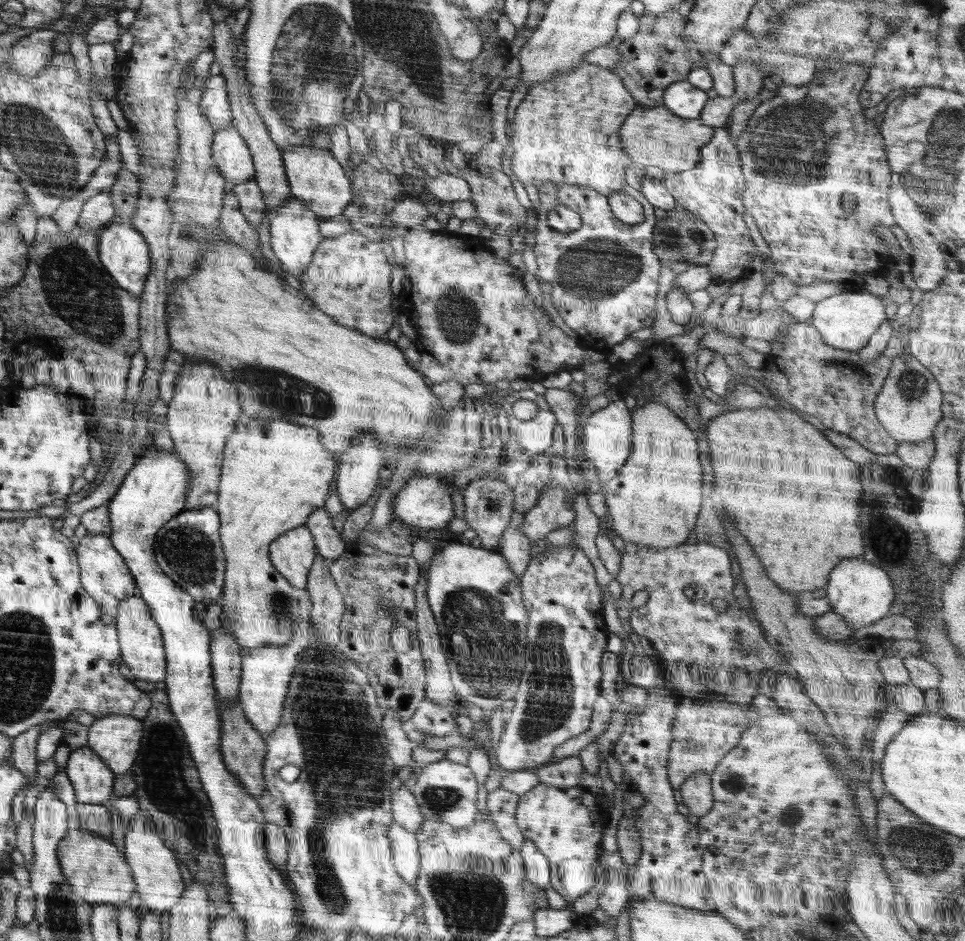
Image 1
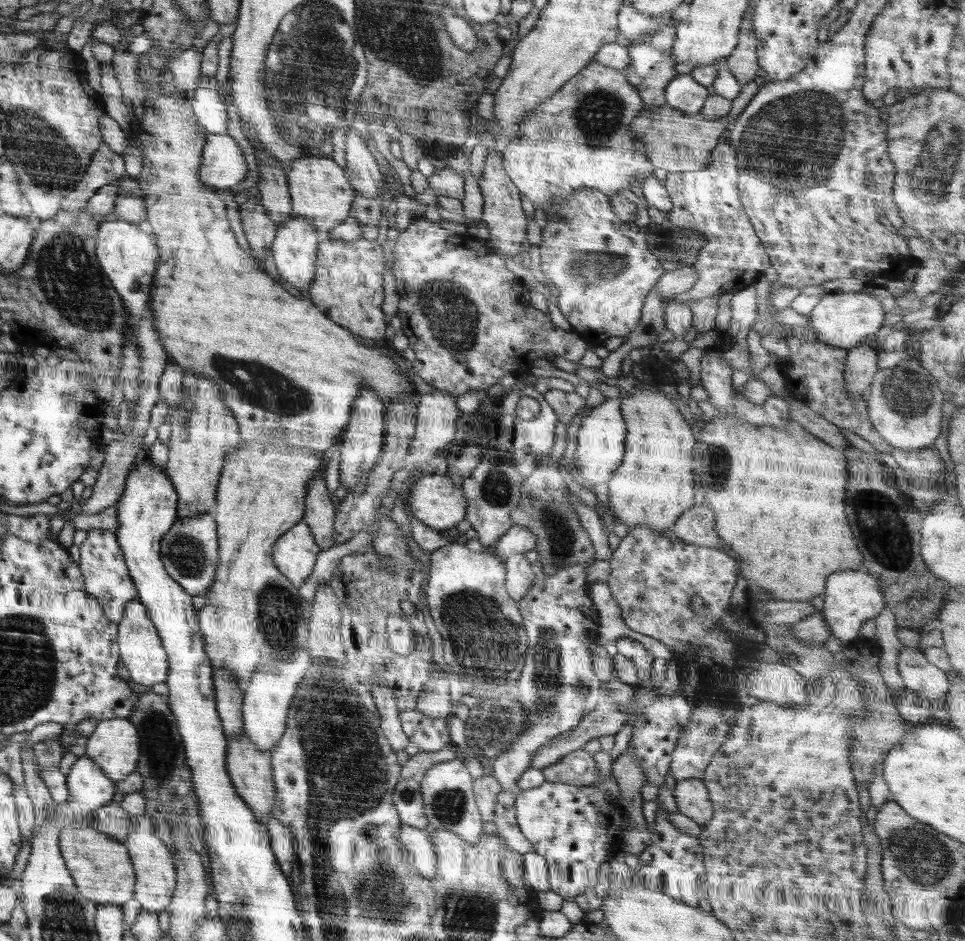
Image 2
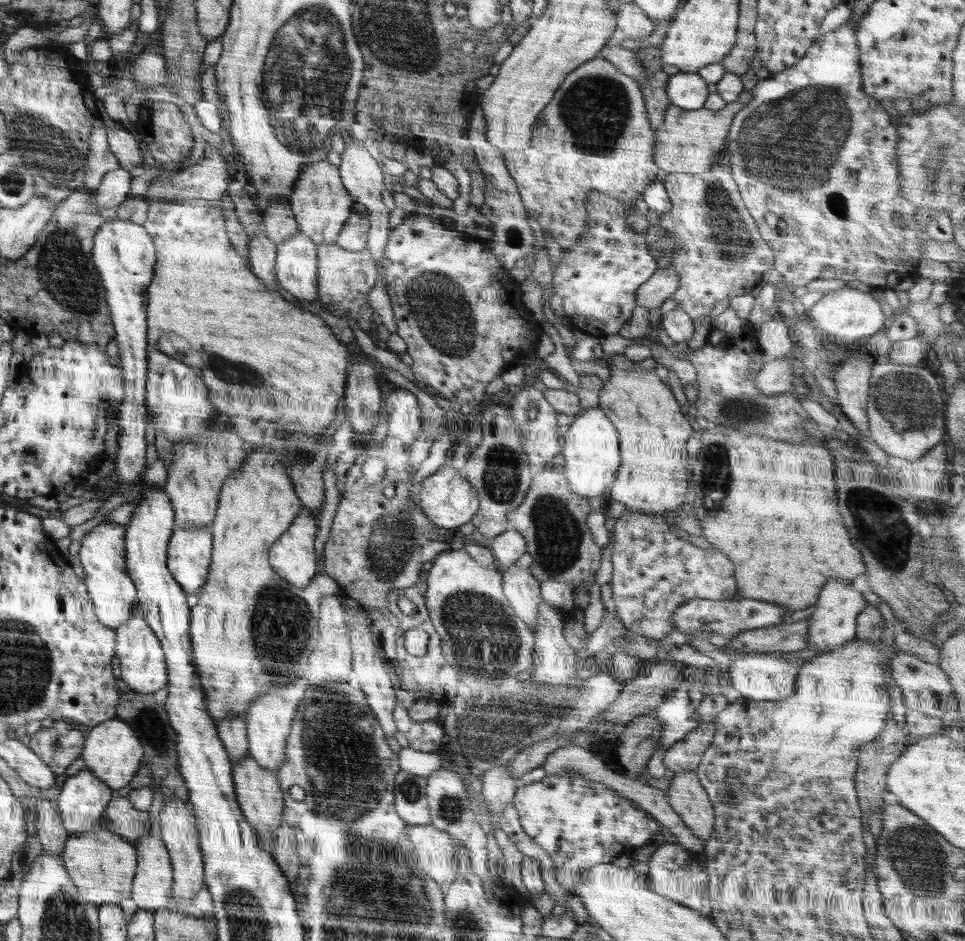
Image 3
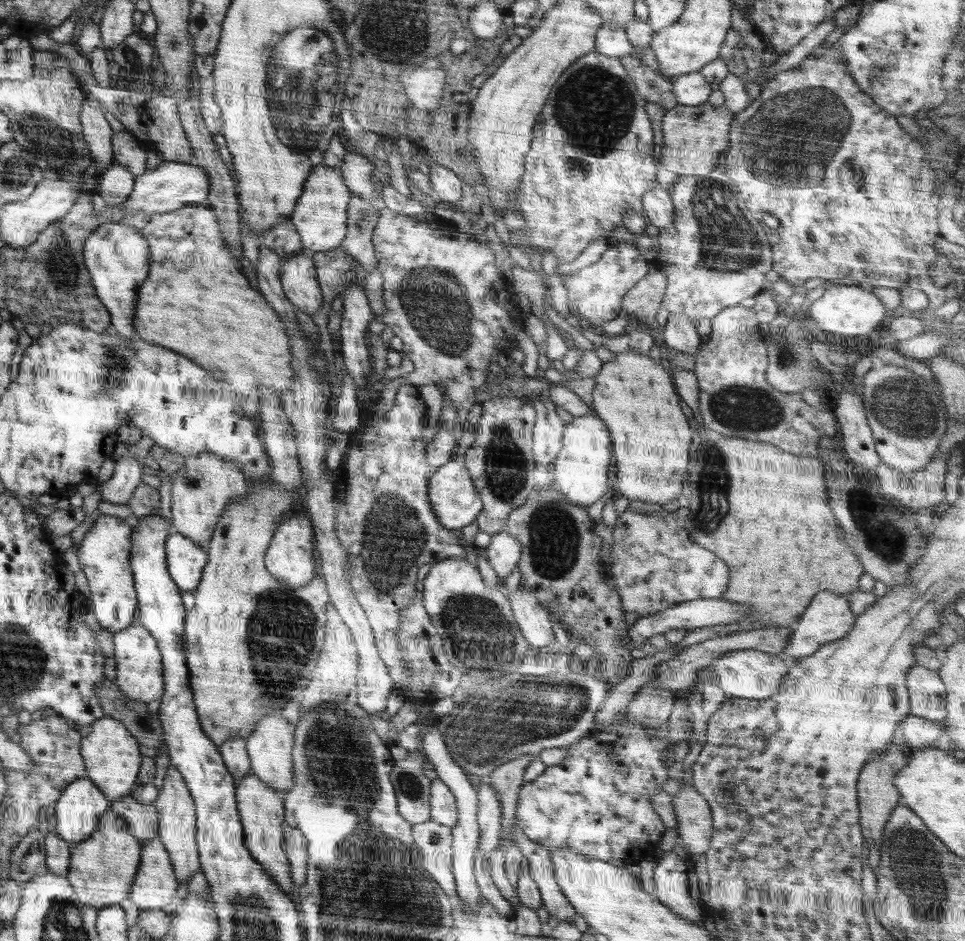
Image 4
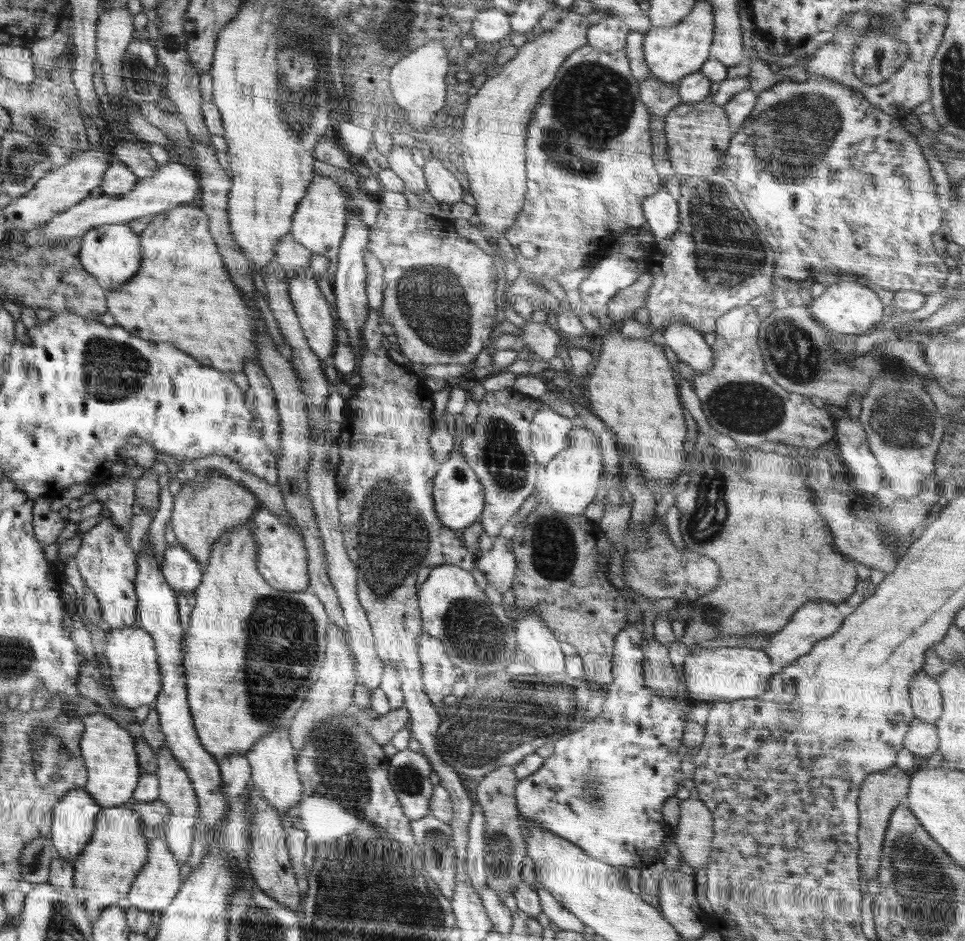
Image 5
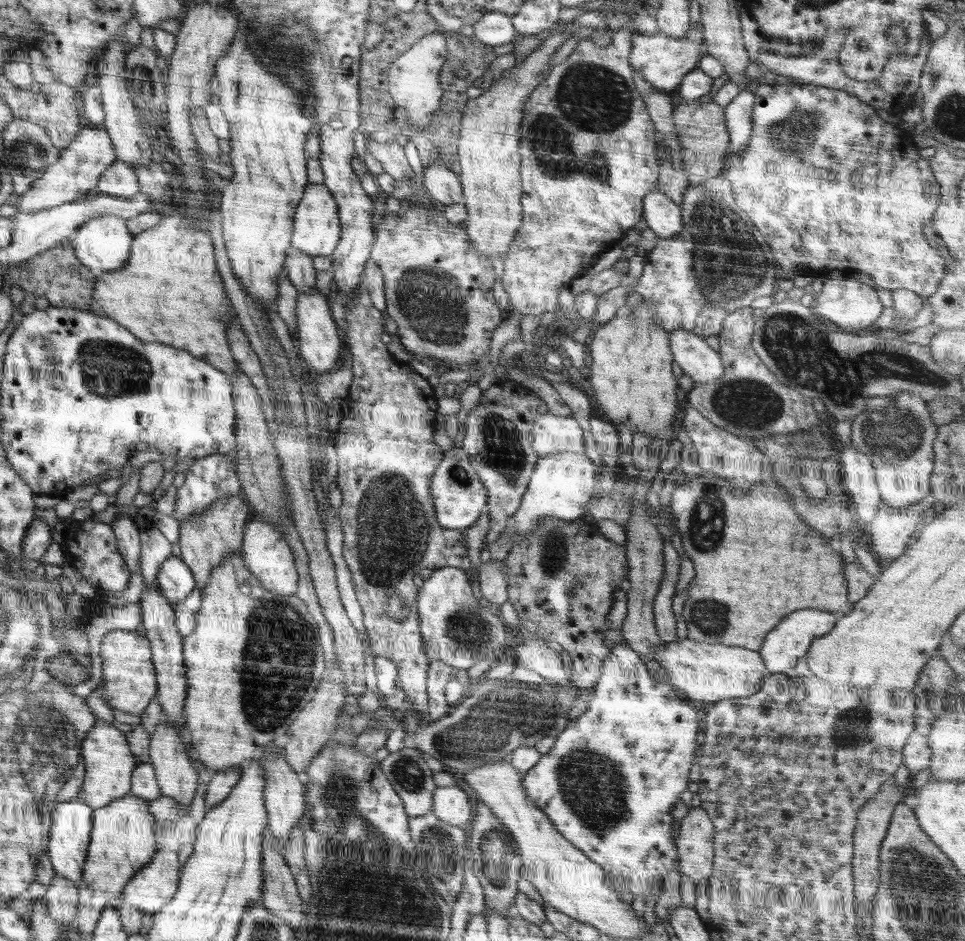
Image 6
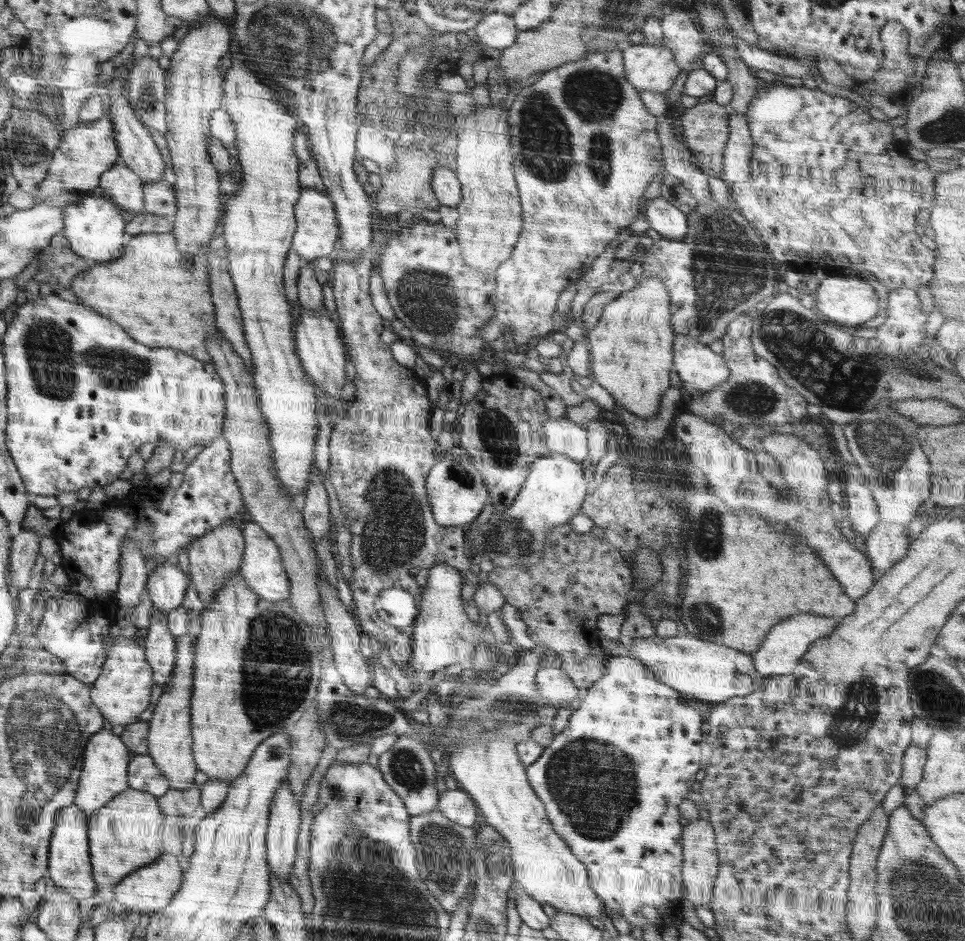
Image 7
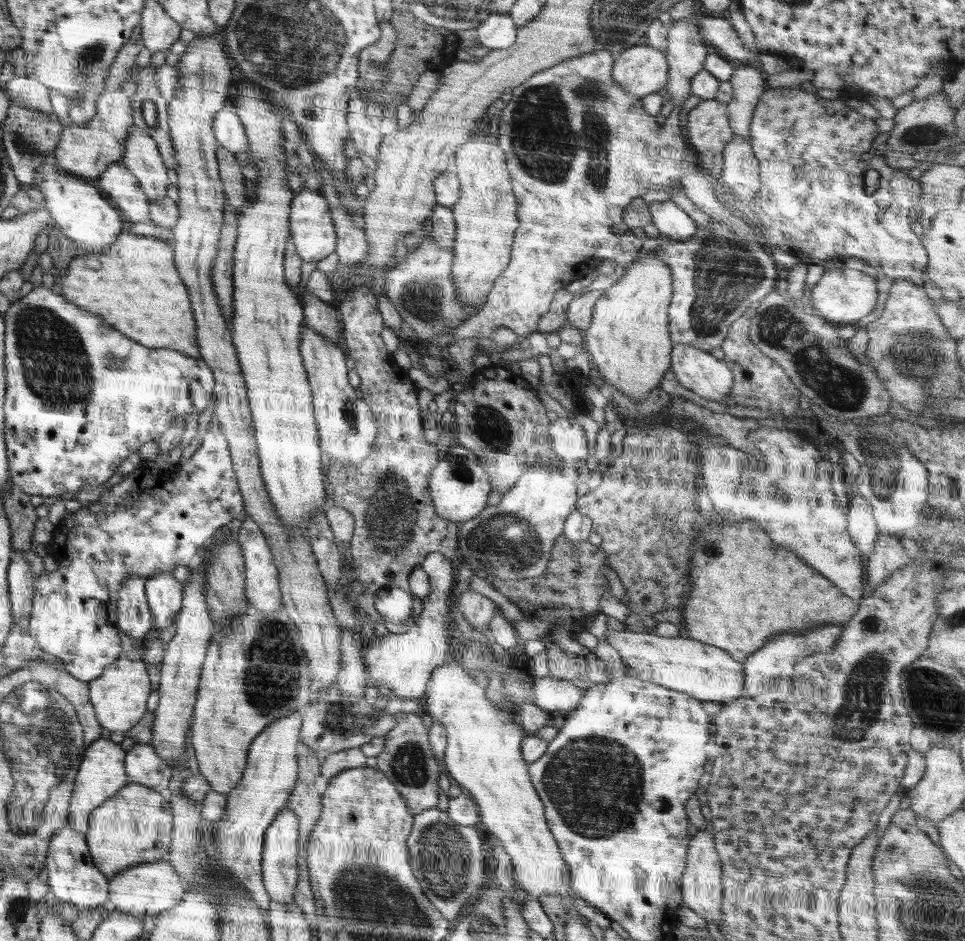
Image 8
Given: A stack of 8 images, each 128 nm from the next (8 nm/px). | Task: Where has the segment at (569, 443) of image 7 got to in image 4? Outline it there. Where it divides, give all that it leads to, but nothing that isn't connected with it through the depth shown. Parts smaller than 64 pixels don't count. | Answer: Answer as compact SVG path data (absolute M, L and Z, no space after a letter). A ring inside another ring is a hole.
M550 399L535 400L536 420L532 429L532 452L538 464L550 464L563 447L565 422L558 416L557 405Z

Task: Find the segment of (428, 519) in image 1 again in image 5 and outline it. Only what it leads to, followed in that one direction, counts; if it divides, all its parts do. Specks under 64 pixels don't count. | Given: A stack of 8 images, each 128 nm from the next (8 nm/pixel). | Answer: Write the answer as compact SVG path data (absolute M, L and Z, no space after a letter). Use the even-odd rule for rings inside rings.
M459 450L452 452L438 467L433 479L433 502L440 523L456 532L472 526L483 514L485 503L483 486Z

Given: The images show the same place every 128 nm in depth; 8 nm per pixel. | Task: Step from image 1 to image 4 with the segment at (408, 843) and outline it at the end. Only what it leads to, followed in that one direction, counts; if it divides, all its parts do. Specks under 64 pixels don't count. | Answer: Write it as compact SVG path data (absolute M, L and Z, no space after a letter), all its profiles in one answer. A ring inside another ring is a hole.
M430 819L413 824L411 831L421 854L421 866L424 866L432 881L438 883L451 900L457 894L452 864L451 828Z

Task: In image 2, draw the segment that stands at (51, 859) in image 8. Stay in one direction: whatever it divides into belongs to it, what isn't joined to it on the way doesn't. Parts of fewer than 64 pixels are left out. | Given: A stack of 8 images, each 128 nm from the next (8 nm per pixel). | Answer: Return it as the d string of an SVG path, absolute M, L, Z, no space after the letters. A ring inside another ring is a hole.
M85 755L79 756L67 775L68 798L65 805L70 816L90 818L95 810L104 807L114 796L114 782Z

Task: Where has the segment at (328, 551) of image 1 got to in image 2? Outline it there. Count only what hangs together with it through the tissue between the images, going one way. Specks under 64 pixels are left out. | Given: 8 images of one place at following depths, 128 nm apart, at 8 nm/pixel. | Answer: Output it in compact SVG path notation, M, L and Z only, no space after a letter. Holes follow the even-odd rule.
M319 470L314 474L308 489L306 489L306 507L304 523L310 527L316 545L321 549L330 549L334 542L334 516L336 506L329 497L325 481L325 471Z

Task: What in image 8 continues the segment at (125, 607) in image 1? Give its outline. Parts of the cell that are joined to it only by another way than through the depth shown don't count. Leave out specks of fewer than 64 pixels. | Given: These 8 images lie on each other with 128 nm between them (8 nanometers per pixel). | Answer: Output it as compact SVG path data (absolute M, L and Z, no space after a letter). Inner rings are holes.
M140 647L124 651L114 663L104 667L102 675L89 682L90 699L99 723L111 733L123 732L125 734L148 713L146 701L152 689L142 655L143 650Z

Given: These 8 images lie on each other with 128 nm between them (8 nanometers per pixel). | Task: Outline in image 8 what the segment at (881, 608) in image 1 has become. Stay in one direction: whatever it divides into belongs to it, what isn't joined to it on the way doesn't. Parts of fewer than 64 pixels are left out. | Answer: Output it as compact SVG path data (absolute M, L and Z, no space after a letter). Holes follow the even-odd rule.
M828 624L828 626L820 626L820 628L814 628L814 630L806 630L806 632L796 632L796 634L782 632L778 636L772 636L770 642L764 648L753 652L743 662L745 672L743 696L753 697L765 694L780 679L791 677L793 668L799 660L816 655L818 652L828 652L834 646L834 642L840 638L840 632L842 632L840 626Z

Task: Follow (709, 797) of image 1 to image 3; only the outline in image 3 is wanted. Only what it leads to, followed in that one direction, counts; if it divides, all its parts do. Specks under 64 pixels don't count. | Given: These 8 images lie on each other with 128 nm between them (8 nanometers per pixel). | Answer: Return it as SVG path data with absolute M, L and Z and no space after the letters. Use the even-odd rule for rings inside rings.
M694 770L679 772L666 791L668 804L702 842L713 834L715 812Z

